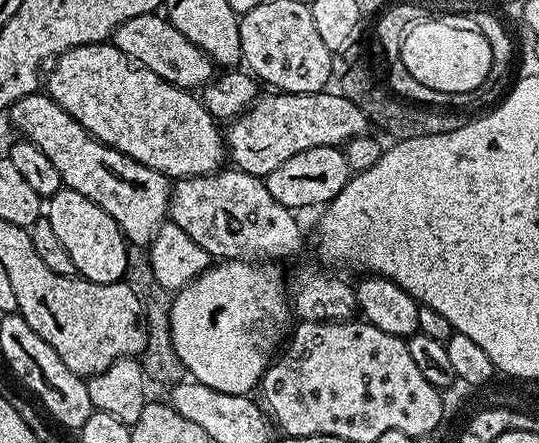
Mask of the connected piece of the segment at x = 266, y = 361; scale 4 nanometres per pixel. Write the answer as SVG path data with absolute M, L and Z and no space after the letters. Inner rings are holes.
M245 259L211 263L190 284L177 289L178 296L169 301L170 337L172 346L180 358L182 368L190 371L195 381L224 394L244 396L261 385L262 376L272 363L270 340L266 328L274 332L292 316L291 297L288 295L288 280L274 262L247 262Z

